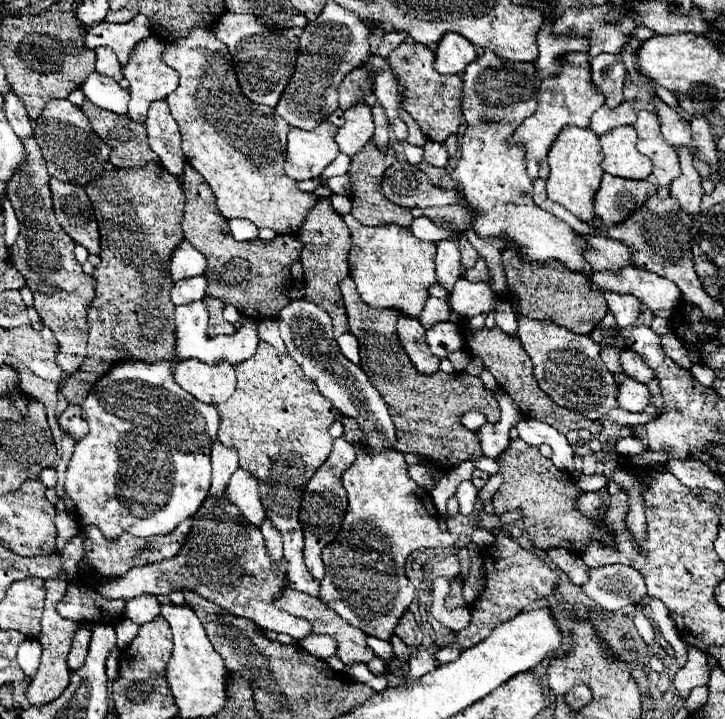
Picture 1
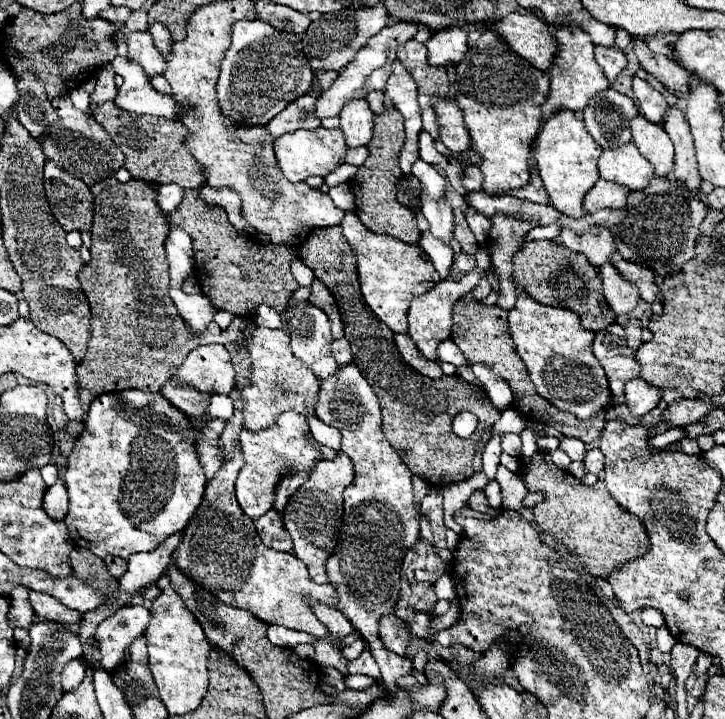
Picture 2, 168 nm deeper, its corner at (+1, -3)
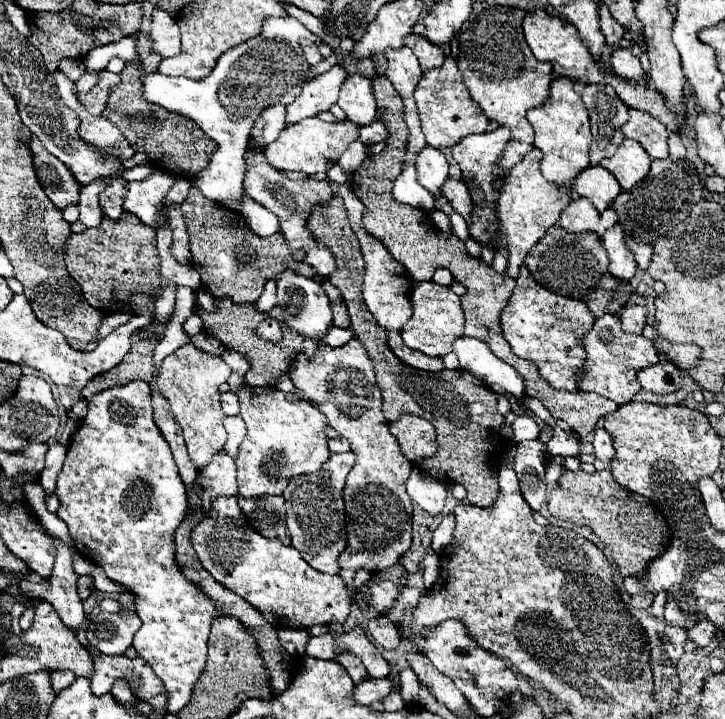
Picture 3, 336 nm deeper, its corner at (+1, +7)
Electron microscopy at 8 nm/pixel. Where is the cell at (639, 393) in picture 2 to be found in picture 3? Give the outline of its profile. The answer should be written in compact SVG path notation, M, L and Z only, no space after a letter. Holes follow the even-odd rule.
M660 360L658 364L654 364L646 370L640 370L638 380L644 390L658 392L658 394L678 392L684 386L682 372L668 360Z

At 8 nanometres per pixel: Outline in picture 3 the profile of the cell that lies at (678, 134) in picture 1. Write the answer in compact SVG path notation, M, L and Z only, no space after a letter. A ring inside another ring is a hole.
M618 48L618 50L612 50L610 54L610 64L614 68L616 74L620 74L622 78L628 78L628 80L640 80L646 76L646 72L642 70L638 58L632 54L630 48Z

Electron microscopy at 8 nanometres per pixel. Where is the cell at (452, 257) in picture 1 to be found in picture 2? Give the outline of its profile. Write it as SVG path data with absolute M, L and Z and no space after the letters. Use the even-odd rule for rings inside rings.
M416 160L412 164L412 174L422 184L422 206L420 212L426 216L430 224L430 232L442 240L444 244L450 244L454 238L454 212L452 208L442 200L446 180L436 172L434 166Z

